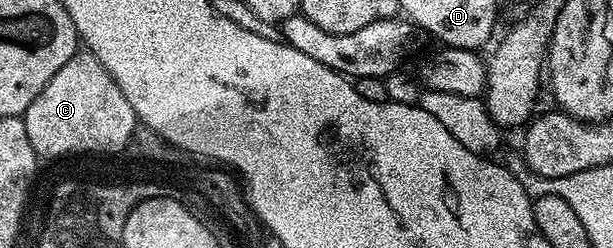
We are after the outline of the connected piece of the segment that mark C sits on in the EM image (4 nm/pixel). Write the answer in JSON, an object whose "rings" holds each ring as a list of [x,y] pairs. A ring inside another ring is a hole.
{"rings":[[[78,52],[66,60],[22,117],[26,136],[30,136],[36,149],[44,154],[60,154],[60,151],[81,147],[117,151],[138,125],[130,100],[122,96],[122,88],[114,84],[110,72],[102,68],[100,61],[87,52]]]}

